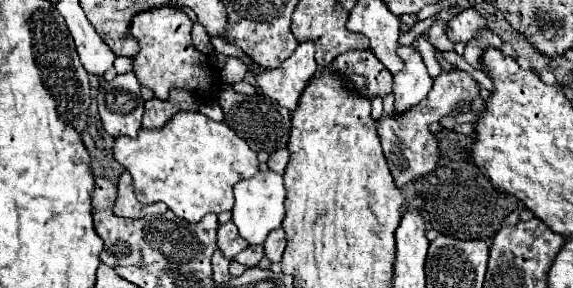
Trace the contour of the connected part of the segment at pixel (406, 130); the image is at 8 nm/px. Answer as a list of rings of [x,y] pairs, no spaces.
[[[442,70],[438,78],[434,78],[434,86],[428,92],[428,96],[408,108],[406,112],[392,112],[388,116],[382,116],[378,120],[378,134],[382,140],[384,156],[388,162],[388,168],[392,172],[392,178],[398,188],[418,180],[420,176],[432,172],[438,164],[438,140],[434,140],[434,134],[430,132],[430,124],[440,122],[444,116],[460,114],[464,106],[470,106],[472,100],[480,96],[480,84],[464,70]]]

